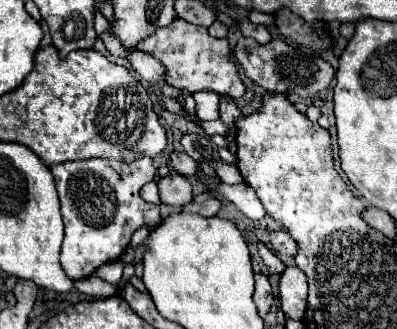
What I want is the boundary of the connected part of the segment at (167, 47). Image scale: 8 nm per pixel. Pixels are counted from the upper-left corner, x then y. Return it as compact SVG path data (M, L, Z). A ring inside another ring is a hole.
M176 18L170 26L156 30L152 36L142 40L138 48L152 54L166 66L166 80L170 86L178 90L190 94L196 94L200 90L212 90L222 96L230 96L232 100L238 100L246 94L246 86L230 54L228 40L212 38L204 26L194 26L188 24L186 20ZM202 86L214 86L214 88L202 88Z

